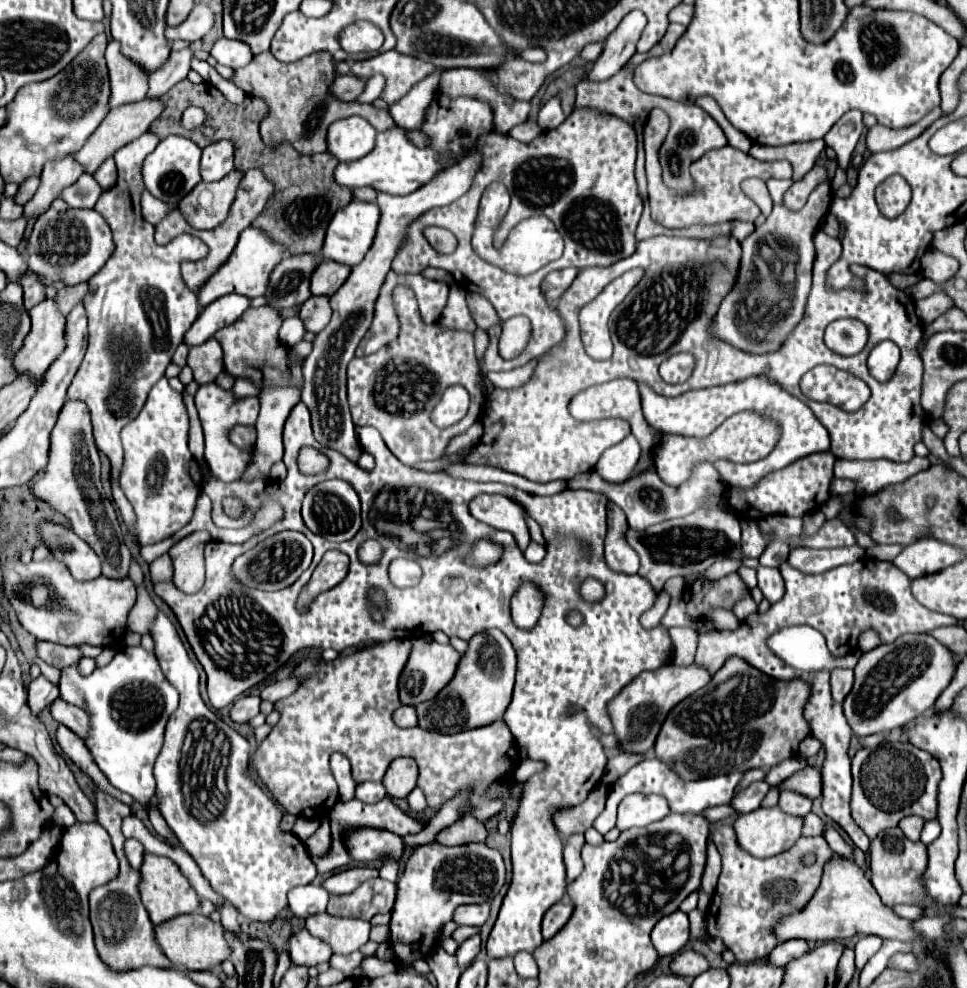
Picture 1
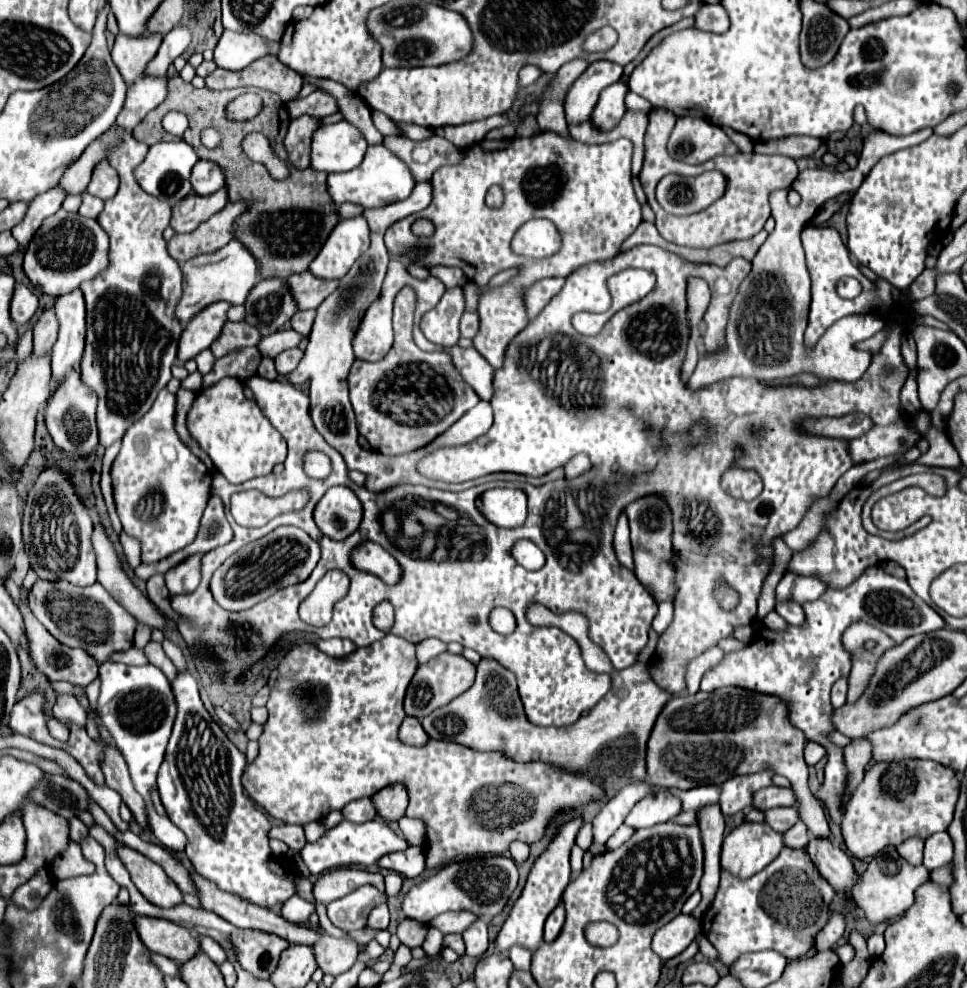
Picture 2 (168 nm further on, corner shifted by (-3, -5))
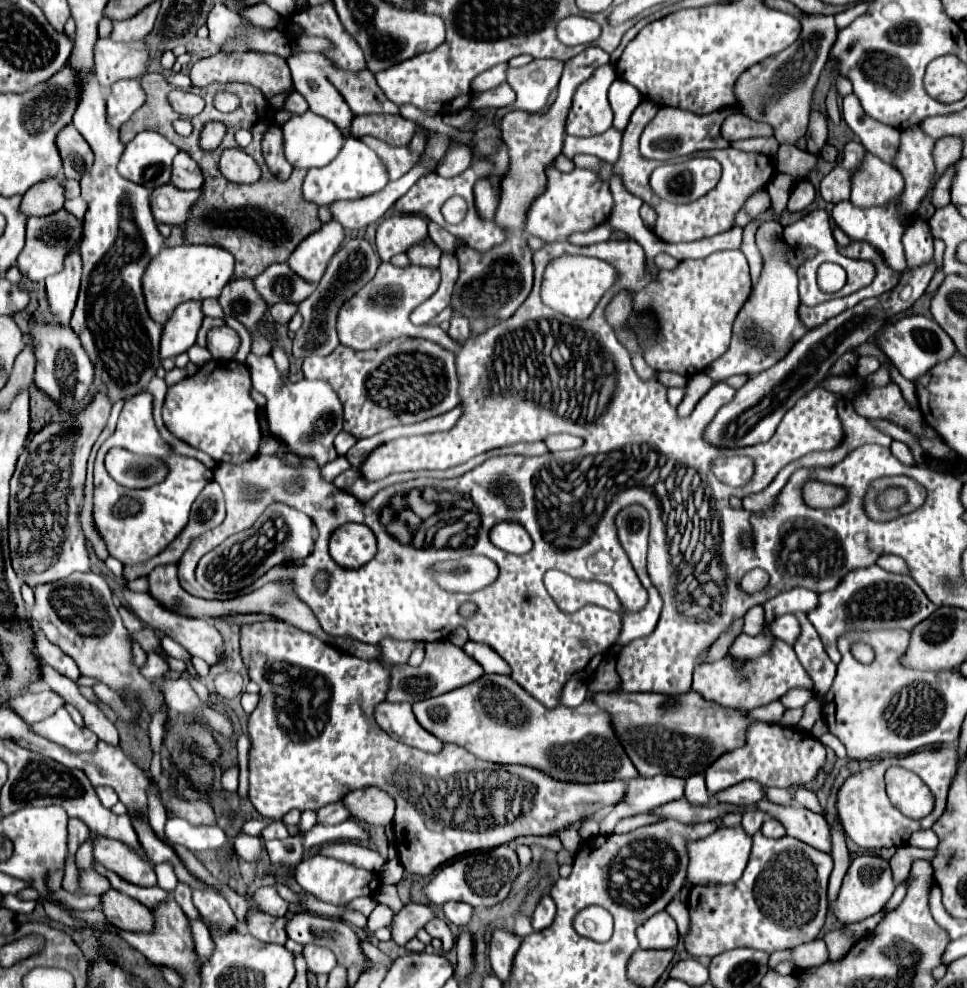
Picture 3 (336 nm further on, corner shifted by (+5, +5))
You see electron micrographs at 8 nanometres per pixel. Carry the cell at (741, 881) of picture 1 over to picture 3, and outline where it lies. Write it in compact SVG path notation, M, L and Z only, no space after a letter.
M756 833L754 839L756 839L756 851L752 851L748 867L744 869L744 875L736 883L692 887L688 895L692 927L690 927L690 935L686 937L686 949L690 955L716 957L736 947L754 947L754 949L774 953L778 949L790 949L814 941L820 929L824 927L826 913L828 913L826 887L828 887L830 871L834 867L830 853L816 851L806 843L788 835L782 839L768 839L762 833Z

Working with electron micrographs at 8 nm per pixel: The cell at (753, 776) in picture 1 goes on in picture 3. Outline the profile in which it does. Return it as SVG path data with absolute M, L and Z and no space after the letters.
M796 787L794 800L797 804L806 807L812 812L823 815L824 809L820 806L814 792L807 790L805 787Z

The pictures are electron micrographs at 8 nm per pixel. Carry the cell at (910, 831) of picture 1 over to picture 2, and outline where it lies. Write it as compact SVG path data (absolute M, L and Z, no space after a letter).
M908 839L908 841L904 841L904 845L898 847L898 853L910 865L922 865L922 849L924 849L924 841L922 839Z

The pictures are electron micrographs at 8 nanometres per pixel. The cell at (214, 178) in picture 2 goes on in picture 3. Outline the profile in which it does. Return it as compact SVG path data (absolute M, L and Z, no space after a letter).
M180 151L180 155L174 157L172 185L178 189L200 189L204 185L204 175L198 163L188 153Z

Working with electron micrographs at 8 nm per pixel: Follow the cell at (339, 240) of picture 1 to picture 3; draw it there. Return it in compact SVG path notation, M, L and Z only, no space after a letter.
M336 221L324 223L318 231L308 235L304 243L290 255L288 265L294 273L304 277L310 283L318 283L332 259L344 241L344 227Z

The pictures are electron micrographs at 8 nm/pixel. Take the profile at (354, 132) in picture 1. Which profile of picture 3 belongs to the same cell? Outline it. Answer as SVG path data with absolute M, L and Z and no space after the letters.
M312 111L292 117L282 127L282 131L284 131L284 155L292 163L292 167L296 167L296 169L324 167L340 153L340 147L344 147L344 135L340 133L340 129L330 119L316 115Z

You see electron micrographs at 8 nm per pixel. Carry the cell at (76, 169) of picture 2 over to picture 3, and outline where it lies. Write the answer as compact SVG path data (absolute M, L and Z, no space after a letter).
M56 175L56 179L44 179L44 183L36 183L24 193L20 209L26 215L50 215L64 205L64 175Z

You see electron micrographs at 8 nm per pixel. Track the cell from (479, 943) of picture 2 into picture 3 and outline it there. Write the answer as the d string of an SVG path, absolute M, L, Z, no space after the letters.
M446 903L442 907L442 911L444 911L448 923L466 929L470 925L470 921L472 921L472 911L474 909L468 903Z

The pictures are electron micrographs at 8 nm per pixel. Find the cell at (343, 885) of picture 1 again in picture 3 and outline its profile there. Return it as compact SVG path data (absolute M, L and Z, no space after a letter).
M314 855L314 857L306 859L306 861L302 861L298 865L298 869L296 869L296 883L304 891L314 895L316 899L332 903L332 905L346 905L354 897L376 893L376 889L380 887L380 879L378 879L376 873L354 867L354 865L346 863L346 861L338 861L334 857L326 857L326 855Z

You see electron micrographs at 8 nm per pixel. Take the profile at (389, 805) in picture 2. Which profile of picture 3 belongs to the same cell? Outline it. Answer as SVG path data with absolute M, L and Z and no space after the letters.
M364 787L350 791L344 797L344 803L348 805L352 817L366 821L370 825L388 825L394 819L394 799L380 791L378 787Z

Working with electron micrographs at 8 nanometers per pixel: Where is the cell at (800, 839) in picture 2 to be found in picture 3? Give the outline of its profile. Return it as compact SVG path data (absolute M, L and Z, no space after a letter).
M768 817L766 821L764 821L764 825L762 825L762 835L764 837L784 837L786 835L786 831L784 831L784 827L782 827L782 823L778 823L778 819L774 819L774 817Z

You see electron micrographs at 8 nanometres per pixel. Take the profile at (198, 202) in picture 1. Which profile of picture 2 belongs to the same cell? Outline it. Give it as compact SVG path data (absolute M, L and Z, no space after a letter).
M220 189L220 191L216 191L212 195L206 195L206 197L190 193L188 197L184 197L182 201L178 201L172 207L170 227L176 233L190 233L200 223L208 221L208 217L212 217L214 213L218 213L220 209L224 209L226 203L228 203L226 189Z

